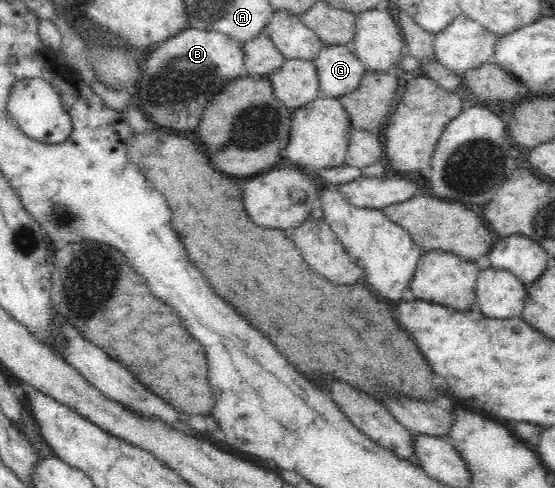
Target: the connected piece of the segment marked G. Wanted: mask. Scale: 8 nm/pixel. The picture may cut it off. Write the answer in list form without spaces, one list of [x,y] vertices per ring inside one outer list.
[[[351,44],[323,46],[313,63],[323,97],[340,98],[353,92],[367,73]]]

